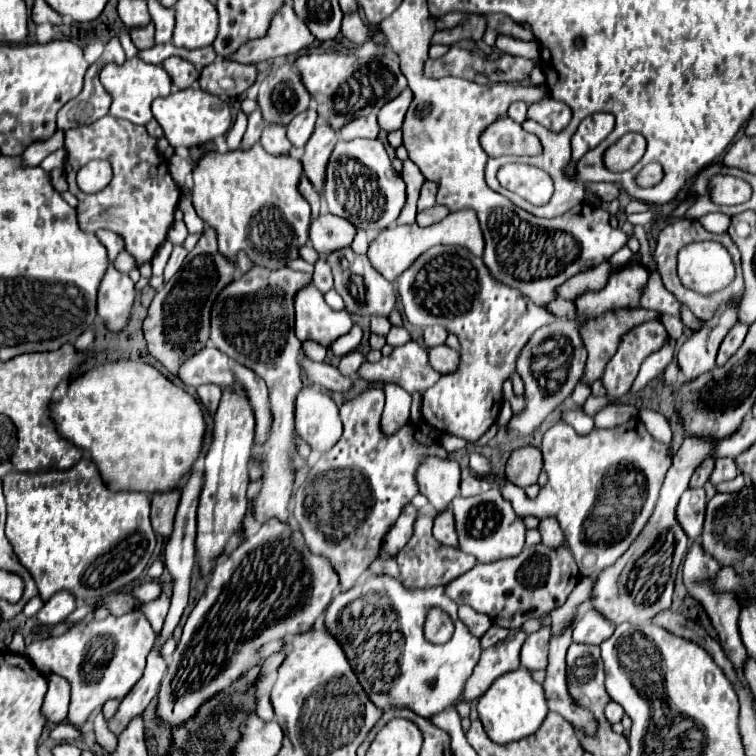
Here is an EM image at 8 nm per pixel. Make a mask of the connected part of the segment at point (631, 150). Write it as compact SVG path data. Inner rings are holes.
M626 134L604 152L604 166L612 172L624 172L641 160L644 150L646 140L642 134Z

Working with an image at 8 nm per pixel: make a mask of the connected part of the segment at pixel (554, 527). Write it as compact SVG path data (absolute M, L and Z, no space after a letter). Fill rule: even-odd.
M542 518L538 524L538 530L540 530L542 542L546 546L558 546L560 542L564 542L564 534L562 534L556 518Z

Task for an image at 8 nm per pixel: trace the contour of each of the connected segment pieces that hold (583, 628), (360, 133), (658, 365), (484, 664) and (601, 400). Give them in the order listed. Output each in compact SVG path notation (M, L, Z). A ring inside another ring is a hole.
M588 608L588 610L584 610L584 614L580 616L580 622L576 624L574 642L600 646L604 640L610 638L610 634L614 632L614 628L616 628L616 626L612 626L608 620L600 618L600 614L596 614L592 608Z
M376 104L372 112L368 116L356 118L343 126L340 130L341 137L345 140L352 140L355 138L378 138L380 126L377 121L377 113L380 105Z
M670 338L666 340L666 344L658 350L658 352L652 352L640 366L640 372L638 372L638 378L636 382L633 382L632 388L630 389L631 393L636 393L640 388L644 388L650 380L654 380L660 372L664 372L664 368L672 362L674 358L674 346L676 342Z
M512 630L504 642L482 650L480 662L476 664L472 676L466 680L466 686L454 706L480 698L498 676L518 670L520 668L518 654L524 640L526 640L526 634L522 630Z
M591 395L582 405L583 410L590 416L594 417L600 408L610 403L606 397L594 397Z

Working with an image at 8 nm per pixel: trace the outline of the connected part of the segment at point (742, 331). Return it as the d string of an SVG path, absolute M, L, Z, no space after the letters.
M738 320L738 322L732 326L732 330L726 334L726 338L722 340L722 344L720 344L718 362L726 362L726 360L740 348L740 344L744 342L746 332L748 332L748 324L742 322L742 320Z

